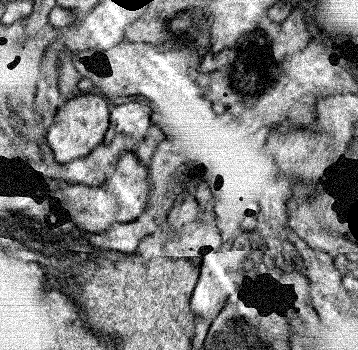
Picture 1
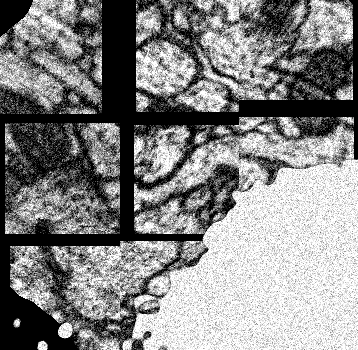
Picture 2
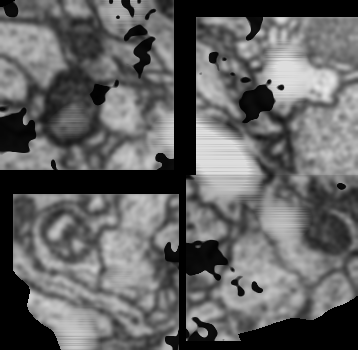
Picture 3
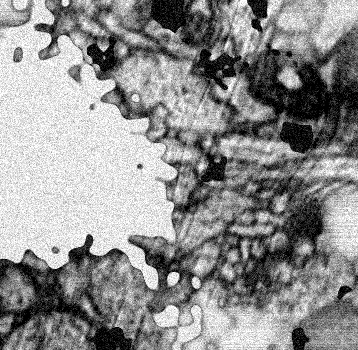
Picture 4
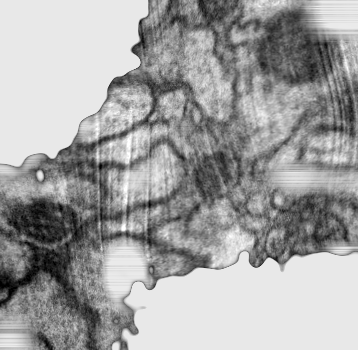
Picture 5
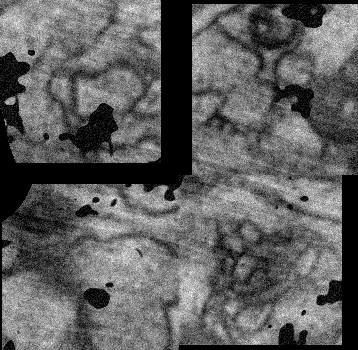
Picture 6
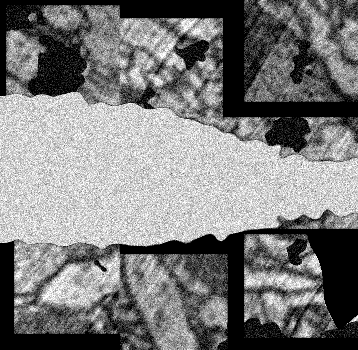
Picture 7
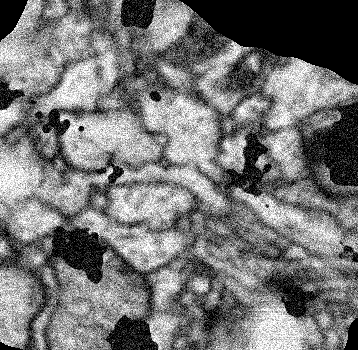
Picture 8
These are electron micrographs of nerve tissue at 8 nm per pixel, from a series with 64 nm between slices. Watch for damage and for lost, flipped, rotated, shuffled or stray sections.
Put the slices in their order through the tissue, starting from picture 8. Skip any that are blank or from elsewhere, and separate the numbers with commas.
8, 4, 7, 6, 3, 5, 1, 2

